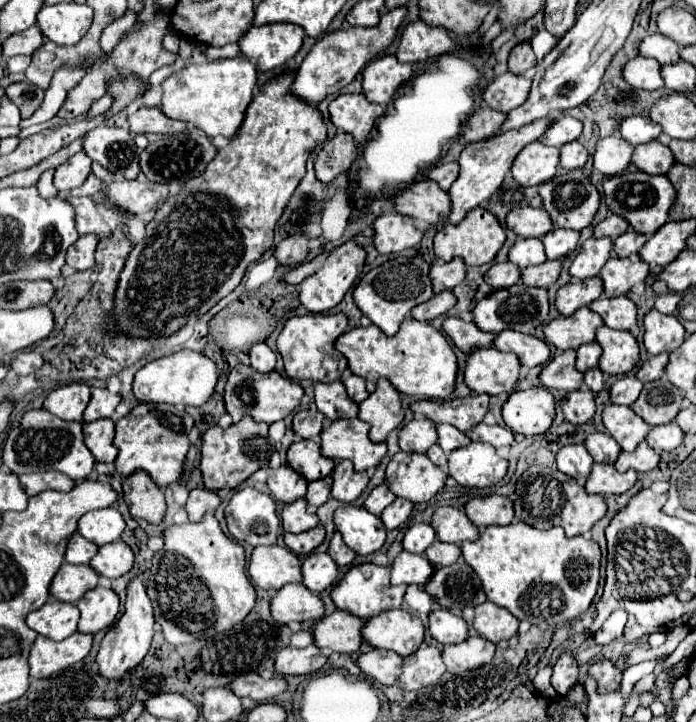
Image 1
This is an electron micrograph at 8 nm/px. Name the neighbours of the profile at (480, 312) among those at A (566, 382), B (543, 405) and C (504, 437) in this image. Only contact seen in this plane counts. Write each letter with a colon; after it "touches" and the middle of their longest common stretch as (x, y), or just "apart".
A: apart
B: apart
C: apart

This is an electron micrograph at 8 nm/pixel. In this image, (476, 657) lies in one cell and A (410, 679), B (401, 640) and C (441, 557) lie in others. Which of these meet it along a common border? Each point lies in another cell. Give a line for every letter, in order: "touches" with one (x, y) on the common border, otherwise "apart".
A: touches (443, 661)
B: apart
C: apart

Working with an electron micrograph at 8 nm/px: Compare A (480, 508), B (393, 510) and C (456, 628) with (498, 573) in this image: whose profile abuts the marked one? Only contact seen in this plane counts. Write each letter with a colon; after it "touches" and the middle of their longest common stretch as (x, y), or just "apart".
A: touches (497, 524)
B: apart
C: apart

